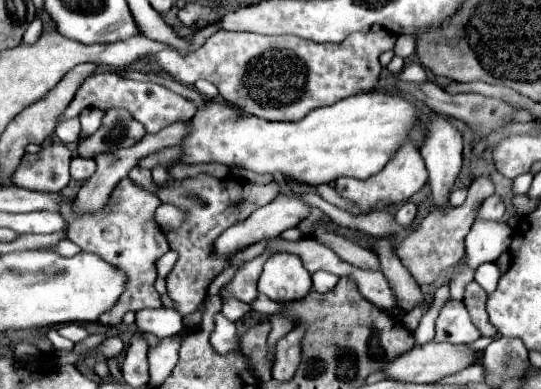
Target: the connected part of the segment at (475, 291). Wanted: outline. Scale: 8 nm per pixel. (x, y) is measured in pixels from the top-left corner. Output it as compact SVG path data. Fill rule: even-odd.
M468 283L466 291L464 291L464 305L470 311L470 319L474 321L474 325L478 327L478 331L482 331L484 337L494 337L496 335L496 327L490 325L488 321L488 313L484 309L484 301L486 301L486 291L476 283Z

